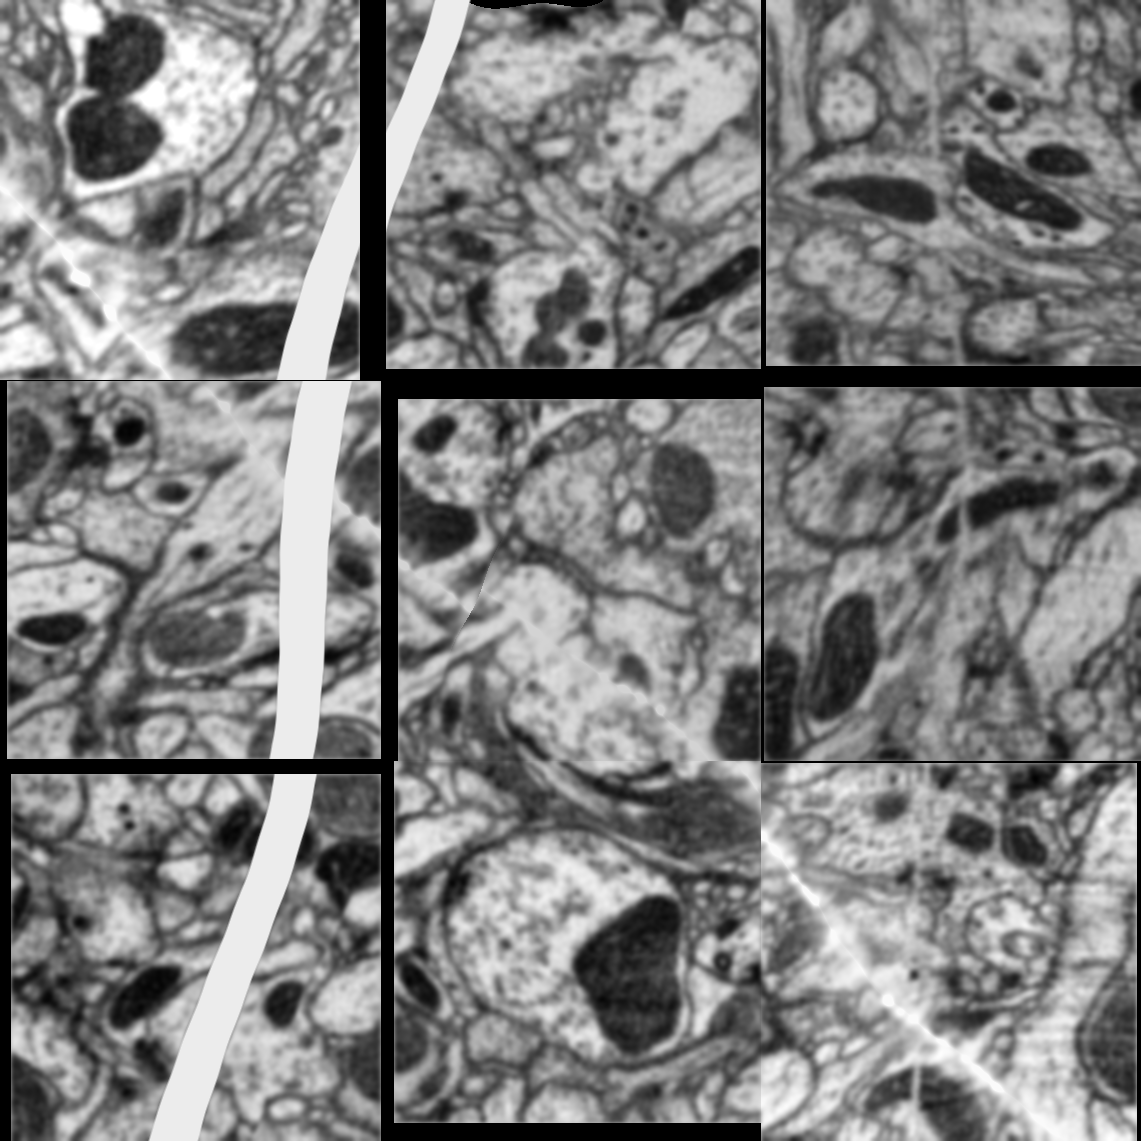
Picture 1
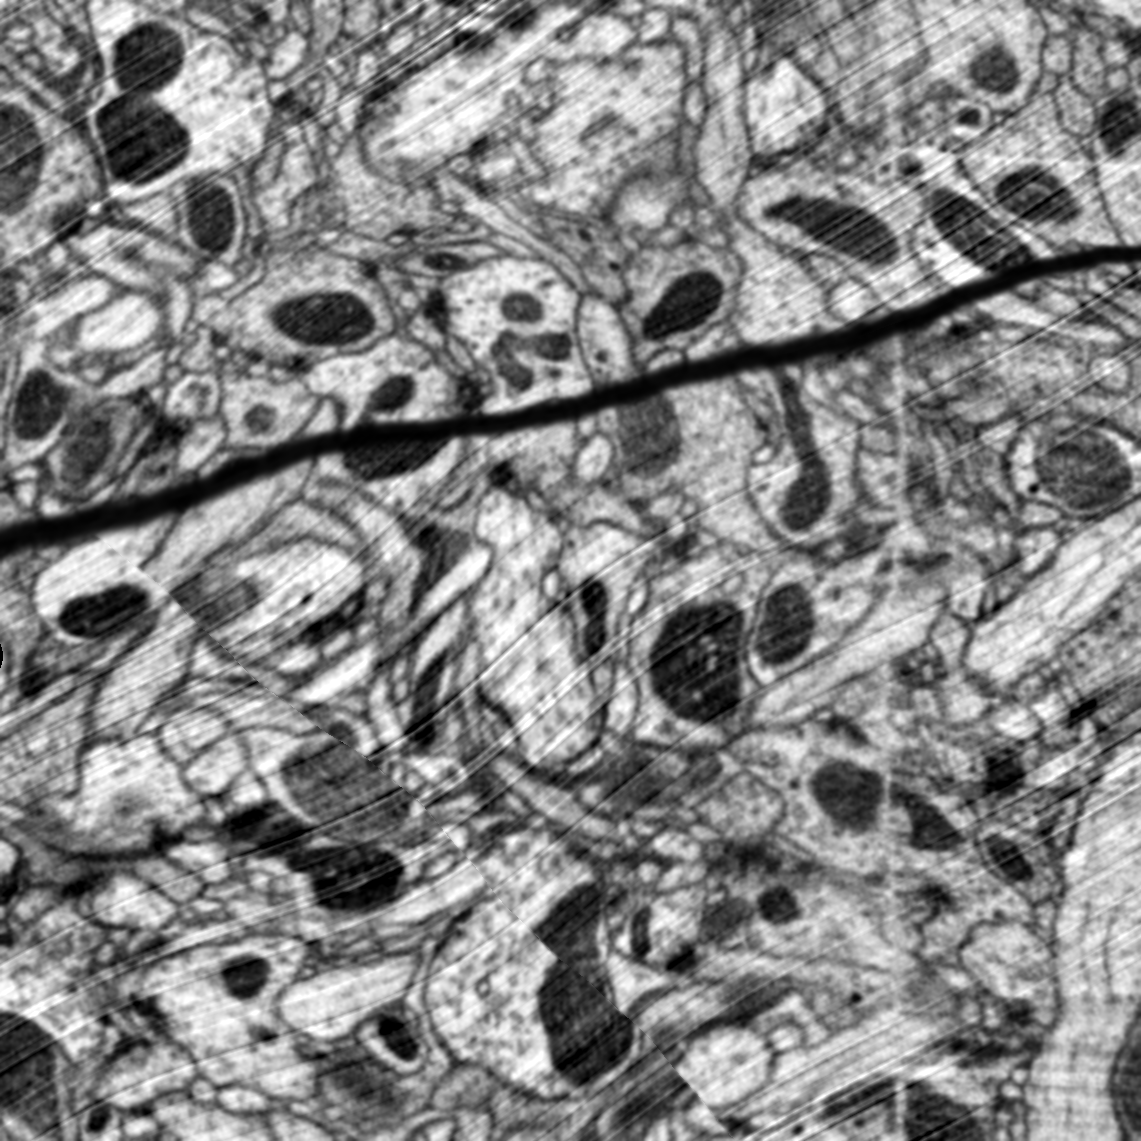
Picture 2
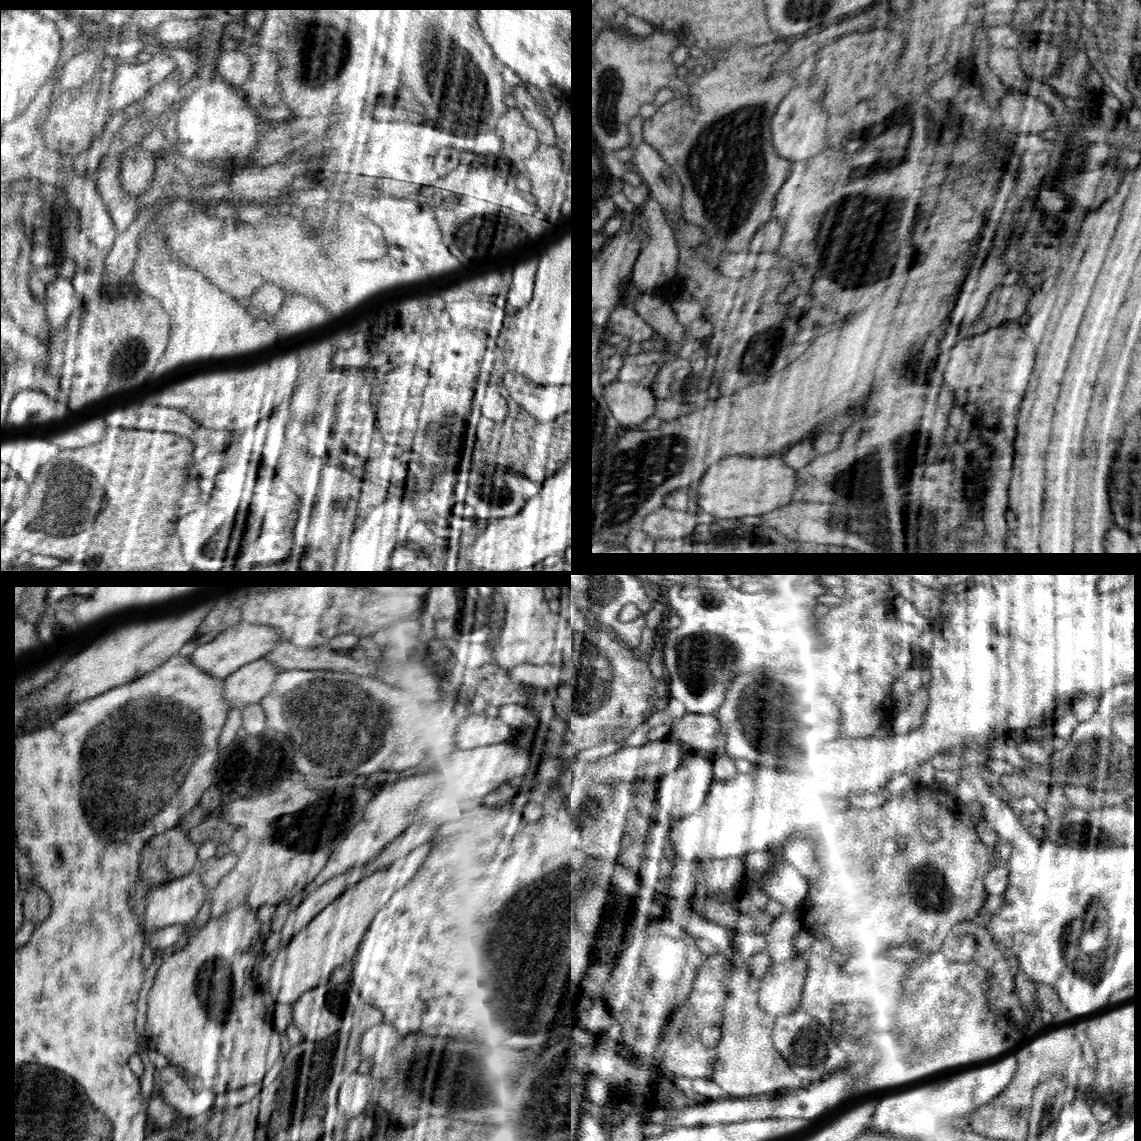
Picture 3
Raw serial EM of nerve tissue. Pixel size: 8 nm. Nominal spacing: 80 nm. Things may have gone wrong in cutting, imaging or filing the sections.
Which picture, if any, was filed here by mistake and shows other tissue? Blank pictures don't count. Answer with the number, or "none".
none

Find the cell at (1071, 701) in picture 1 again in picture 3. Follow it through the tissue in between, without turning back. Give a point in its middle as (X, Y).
(1024, 115)

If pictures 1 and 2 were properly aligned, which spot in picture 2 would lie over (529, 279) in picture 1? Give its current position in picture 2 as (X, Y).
(488, 281)

